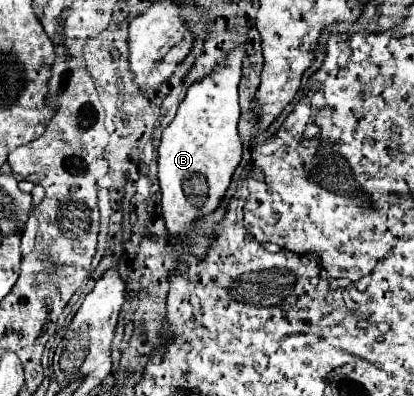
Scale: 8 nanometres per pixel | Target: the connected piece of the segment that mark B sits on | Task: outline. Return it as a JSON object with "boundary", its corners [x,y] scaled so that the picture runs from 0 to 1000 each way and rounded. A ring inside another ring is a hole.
{"boundary":[[[585,121],[551,131],[546,152],[512,192],[464,212],[425,298],[391,333],[382,374],[382,449],[391,475],[391,545],[411,601],[449,596],[478,551],[512,540],[585,404],[585,359],[575,343],[575,207],[585,192]]]}

